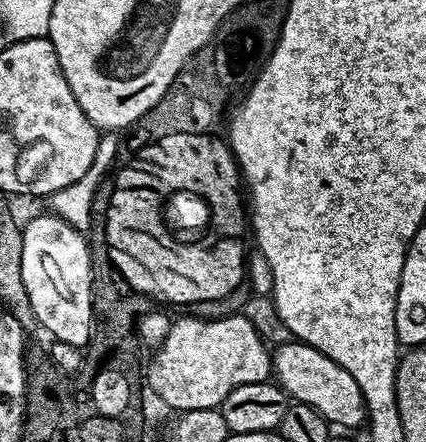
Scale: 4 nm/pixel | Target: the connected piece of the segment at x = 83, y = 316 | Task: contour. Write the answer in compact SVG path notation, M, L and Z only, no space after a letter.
M46 213L46 215L37 215L29 224L24 224L21 232L21 240L23 241L23 285L27 285L27 297L31 301L31 309L35 313L37 320L41 322L42 327L49 330L50 336L56 342L66 343L67 345L75 345L82 349L90 346L93 337L93 257L91 254L90 240L85 240L86 236L82 232L65 219L60 219L57 215L52 213Z

